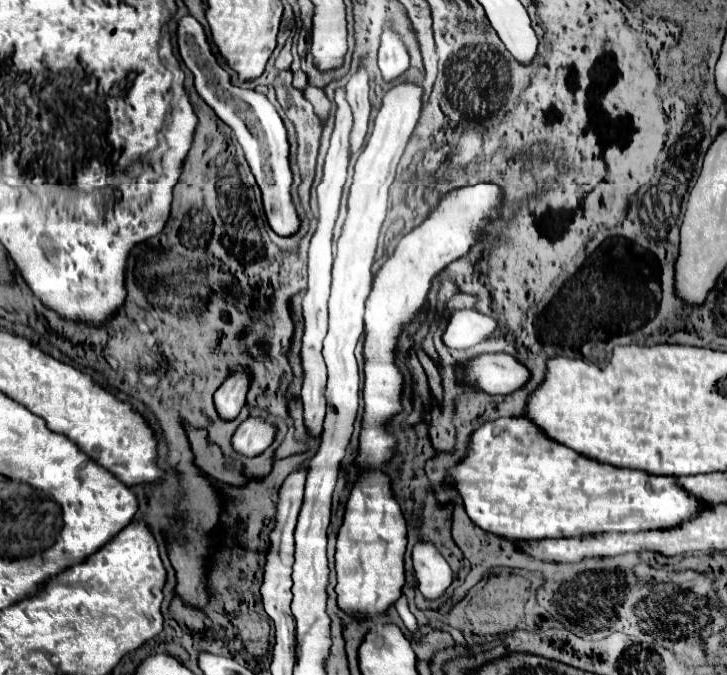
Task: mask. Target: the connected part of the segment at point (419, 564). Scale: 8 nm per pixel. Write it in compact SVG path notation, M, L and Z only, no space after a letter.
M415 542L411 558L423 596L431 600L439 598L453 582L453 574L447 560L441 556L433 542Z

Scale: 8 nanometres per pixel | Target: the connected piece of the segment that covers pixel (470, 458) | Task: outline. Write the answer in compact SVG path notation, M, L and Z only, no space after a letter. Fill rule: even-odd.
M527 416L499 418L479 426L473 432L467 458L451 470L451 478L463 496L469 518L483 530L509 540L547 540L599 536L605 532L665 530L681 526L683 522L701 516L705 510L705 502L675 484L675 478L653 476L631 468L617 468L581 456L579 452L573 452L571 448L545 436L545 432Z

